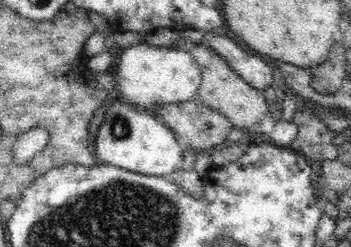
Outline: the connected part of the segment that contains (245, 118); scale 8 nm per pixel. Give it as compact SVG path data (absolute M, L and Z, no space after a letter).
M187 45L187 50L198 63L202 81L196 99L199 103L222 113L234 128L243 129L260 124L267 115L267 100L258 89L249 85L233 68L213 49L207 45Z

